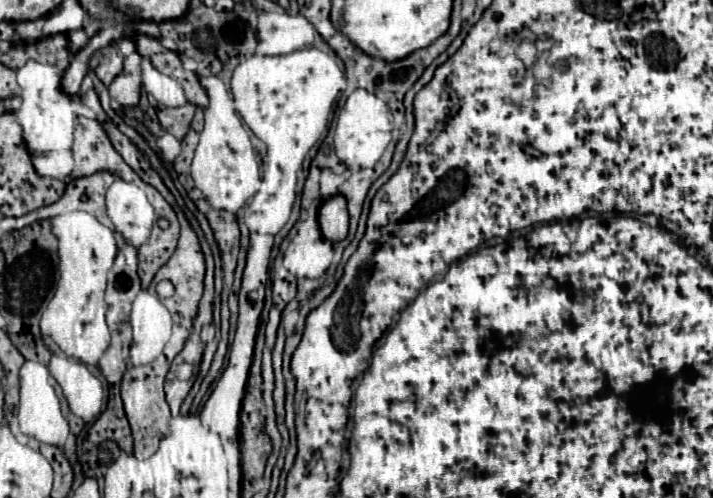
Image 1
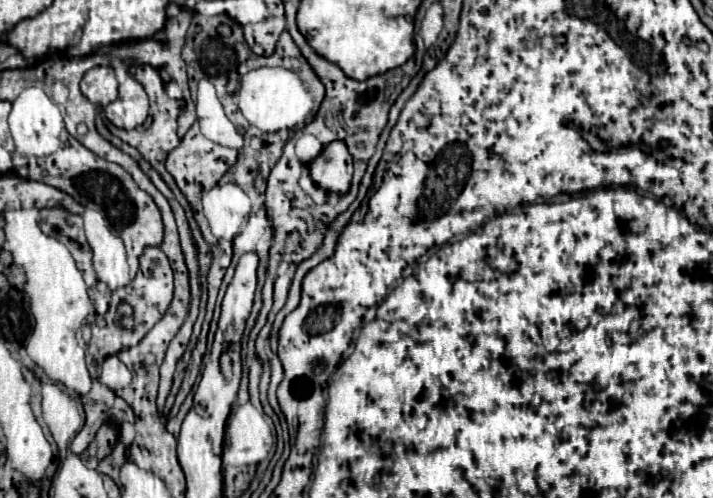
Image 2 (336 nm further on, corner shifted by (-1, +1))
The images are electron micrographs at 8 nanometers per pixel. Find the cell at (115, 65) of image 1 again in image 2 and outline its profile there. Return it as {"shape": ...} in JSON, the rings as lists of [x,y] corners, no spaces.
{"shape":[[[106,65],[90,69],[84,75],[80,89],[96,105],[104,107],[106,103],[112,103],[118,97],[118,79],[114,75],[114,69]]]}

